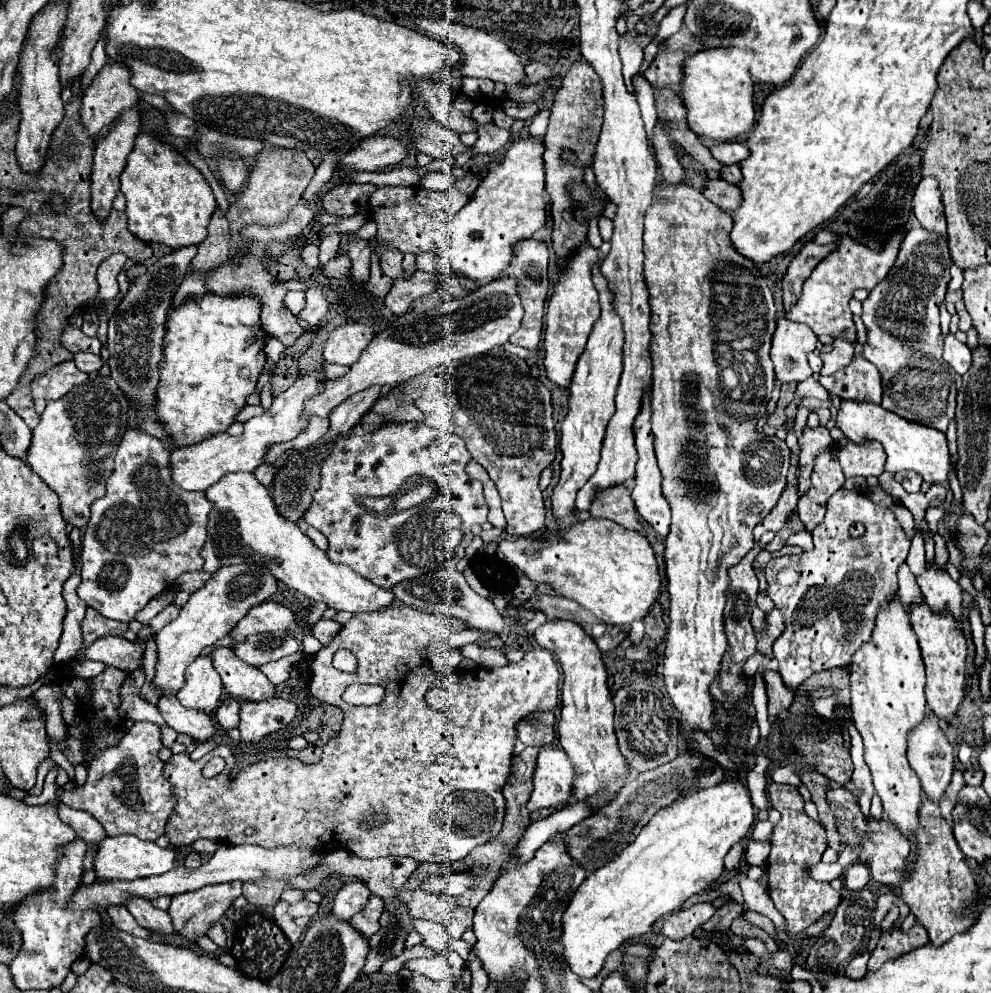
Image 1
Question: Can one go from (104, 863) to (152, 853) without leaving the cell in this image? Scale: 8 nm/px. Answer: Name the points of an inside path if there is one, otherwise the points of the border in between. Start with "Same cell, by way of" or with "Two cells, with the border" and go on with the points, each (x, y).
Same cell, by way of (152, 854)

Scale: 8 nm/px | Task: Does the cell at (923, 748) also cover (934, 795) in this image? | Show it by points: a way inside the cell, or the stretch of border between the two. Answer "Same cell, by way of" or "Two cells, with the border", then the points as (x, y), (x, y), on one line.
Same cell, by way of (920, 762)

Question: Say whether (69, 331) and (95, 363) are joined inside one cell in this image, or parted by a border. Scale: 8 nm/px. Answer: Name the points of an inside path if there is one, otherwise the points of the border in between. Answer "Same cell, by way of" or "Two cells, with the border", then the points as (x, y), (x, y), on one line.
Two cells, with the border (73, 355), (77, 354), (78, 352), (89, 352), (92, 354), (99, 355)

